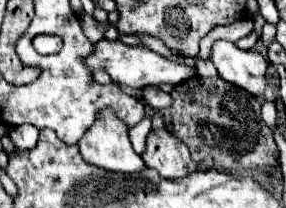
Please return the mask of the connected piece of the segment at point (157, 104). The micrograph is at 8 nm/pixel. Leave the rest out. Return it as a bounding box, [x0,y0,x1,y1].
[144,87,172,109]

